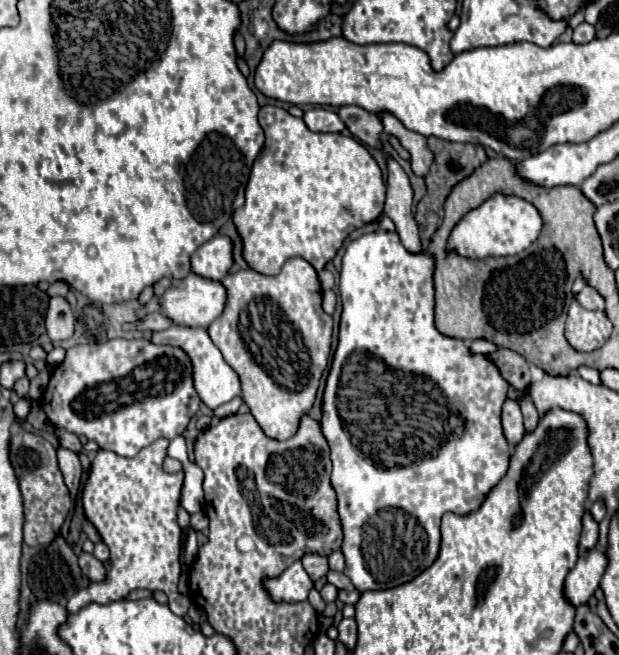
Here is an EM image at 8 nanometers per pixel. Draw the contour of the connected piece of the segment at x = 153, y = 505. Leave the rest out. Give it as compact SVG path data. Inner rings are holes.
M160 438L134 458L98 450L82 490L82 506L110 550L110 570L102 582L90 582L90 586L76 592L68 600L68 612L76 612L76 608L92 600L108 604L108 600L118 600L136 588L160 590L168 596L168 606L174 614L184 616L188 612L190 600L178 592L180 526L176 522L184 472L168 474L162 470L166 448L168 440Z

